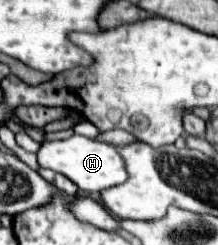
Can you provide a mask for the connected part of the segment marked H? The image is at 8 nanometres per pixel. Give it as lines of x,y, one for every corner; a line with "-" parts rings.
73,134
69,140
43,142
41,150
37,152
37,160
43,168
49,168
53,172
67,176
71,182
75,182
79,186
79,190
83,190
87,194
99,194
105,188
113,188
113,186
125,184
125,180
129,180
125,160
121,160
117,146
93,140
93,138
77,136
77,134

